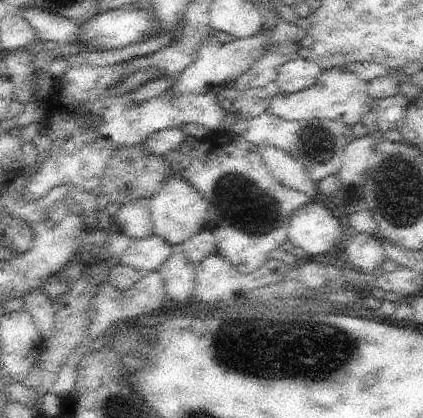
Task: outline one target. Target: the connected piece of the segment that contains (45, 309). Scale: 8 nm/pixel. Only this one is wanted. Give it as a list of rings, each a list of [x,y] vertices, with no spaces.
[[[42,288],[32,289],[24,296],[24,308],[27,310],[37,323],[45,340],[49,339],[54,332],[54,307],[53,302]]]

